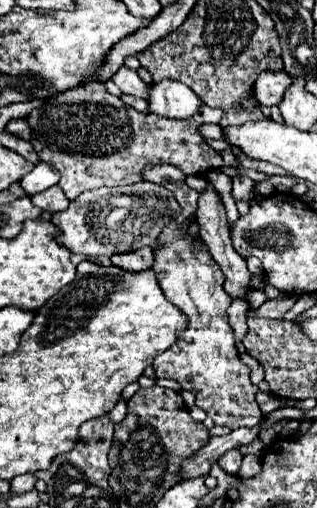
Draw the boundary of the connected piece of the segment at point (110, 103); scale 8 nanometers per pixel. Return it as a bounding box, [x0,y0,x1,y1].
[28,82,222,200]

